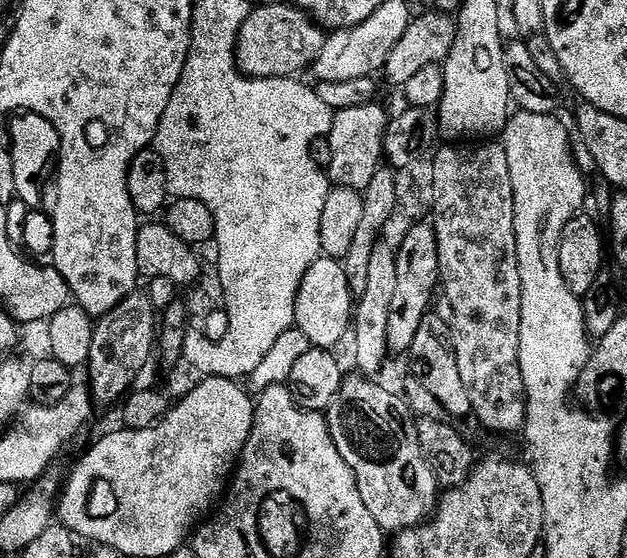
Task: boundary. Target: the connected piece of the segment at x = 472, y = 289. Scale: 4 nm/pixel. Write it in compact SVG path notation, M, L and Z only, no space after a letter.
M487 140L482 144L463 144L460 150L434 151L435 171L431 174L431 182L435 185L435 218L433 225L437 232L439 245L439 269L441 273L441 290L447 293L451 301L453 317L453 345L457 366L461 368L461 382L469 391L471 414L487 430L495 434L515 434L527 425L527 389L519 363L521 352L521 312L523 308L523 289L521 288L521 272L519 271L519 253L517 252L517 232L515 231L515 205L513 204L513 180L509 176L509 156L507 150L495 140Z

